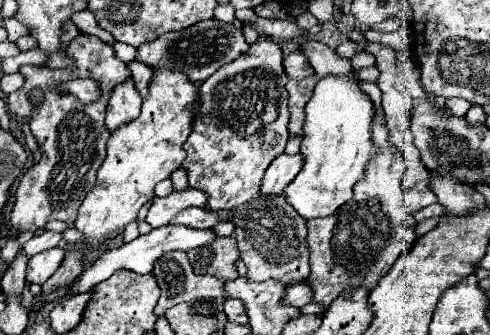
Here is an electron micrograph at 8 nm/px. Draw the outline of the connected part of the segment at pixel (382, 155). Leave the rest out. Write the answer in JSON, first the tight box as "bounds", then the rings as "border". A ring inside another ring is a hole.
{"bounds":[308,109,418,307],"border":[[[374,109],[372,143],[376,145],[378,151],[372,157],[372,161],[368,163],[364,179],[354,185],[354,197],[348,201],[348,205],[344,203],[344,207],[340,207],[340,211],[336,211],[336,215],[330,215],[326,219],[308,221],[308,247],[312,251],[312,255],[310,255],[312,273],[308,277],[308,285],[314,291],[314,299],[312,301],[322,303],[324,307],[328,307],[340,295],[340,291],[344,291],[344,287],[362,285],[362,287],[374,289],[376,283],[396,263],[396,259],[404,251],[408,251],[418,239],[416,233],[414,233],[416,219],[408,211],[404,211],[404,193],[400,189],[400,179],[404,175],[404,157],[388,141],[388,129],[386,129],[386,119],[384,119],[384,111],[382,109]]]}

